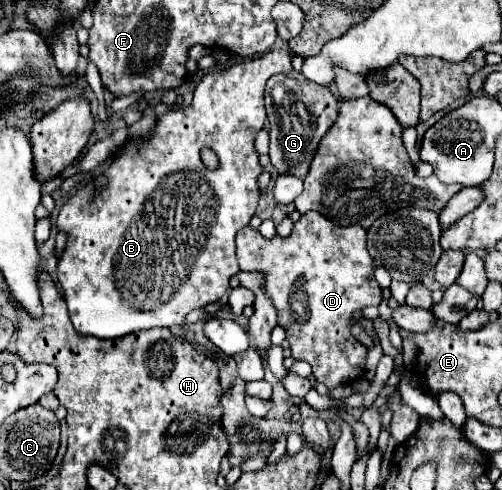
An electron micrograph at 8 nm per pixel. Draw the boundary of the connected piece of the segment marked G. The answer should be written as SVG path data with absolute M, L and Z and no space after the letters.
M300 71L274 75L266 83L266 113L270 121L270 161L280 173L304 177L322 135L338 115L338 99L328 87L310 83Z

